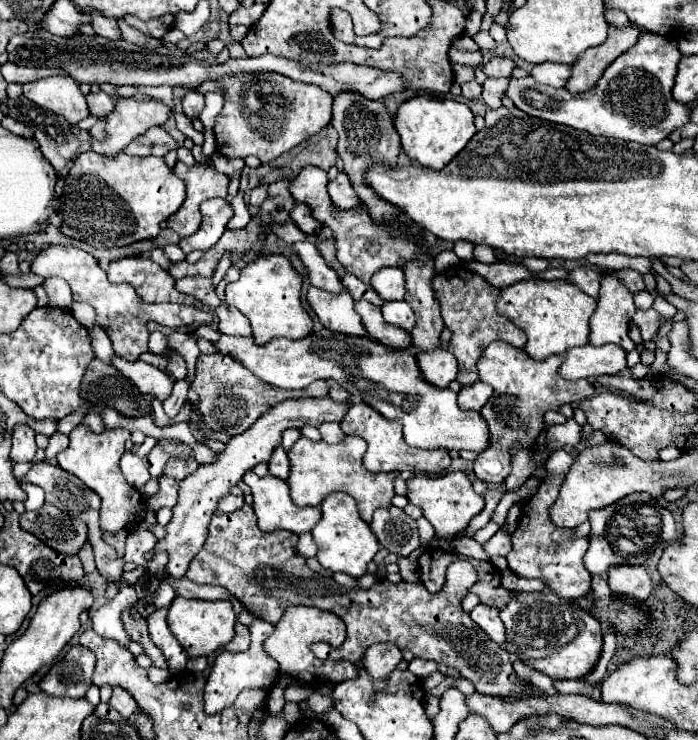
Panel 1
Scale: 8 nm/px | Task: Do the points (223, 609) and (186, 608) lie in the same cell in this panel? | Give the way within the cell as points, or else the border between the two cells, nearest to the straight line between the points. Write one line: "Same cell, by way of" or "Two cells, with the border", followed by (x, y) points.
Same cell, by way of (204, 623)

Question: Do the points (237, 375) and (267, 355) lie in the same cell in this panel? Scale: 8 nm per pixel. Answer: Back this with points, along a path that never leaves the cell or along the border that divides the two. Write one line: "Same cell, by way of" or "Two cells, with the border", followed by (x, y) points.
Two cells, with the border (217, 353), (232, 357), (236, 362), (242, 363), (249, 371), (252, 371), (252, 374), (255, 374), (261, 381), (281, 389), (303, 390), (316, 381)

